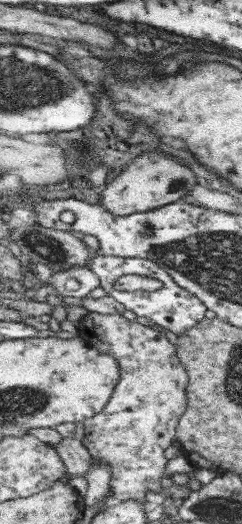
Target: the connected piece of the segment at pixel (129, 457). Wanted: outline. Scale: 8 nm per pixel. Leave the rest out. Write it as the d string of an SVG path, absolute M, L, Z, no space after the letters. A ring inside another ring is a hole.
M88 312L75 329L84 340L90 343L96 342L100 350L116 356L122 373L108 407L99 415L93 416L93 419L83 423L85 434L82 442L87 446L93 459L110 465L108 468L113 472L110 490L113 490L116 501L121 503L129 502L129 500L145 502L149 492L163 492L161 480L166 475L168 461L165 458L165 450L171 447L173 440L176 439L176 429L188 408L188 369L178 356L178 348L167 340L165 334L136 321L129 321L122 314Z

